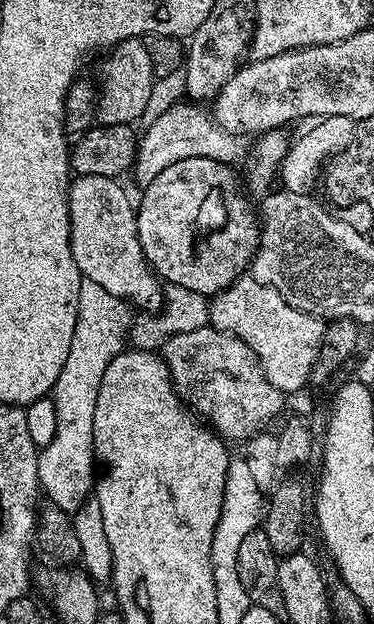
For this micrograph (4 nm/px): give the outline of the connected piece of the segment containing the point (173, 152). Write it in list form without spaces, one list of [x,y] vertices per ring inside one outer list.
[[[178,101],[159,117],[148,120],[149,128],[142,130],[137,140],[137,160],[131,168],[131,175],[138,179],[138,184],[155,181],[163,169],[175,165],[175,161],[187,161],[187,157],[207,157],[230,165],[240,164],[246,158],[246,136],[224,131],[213,121],[212,114],[201,107],[204,106],[191,101]]]

